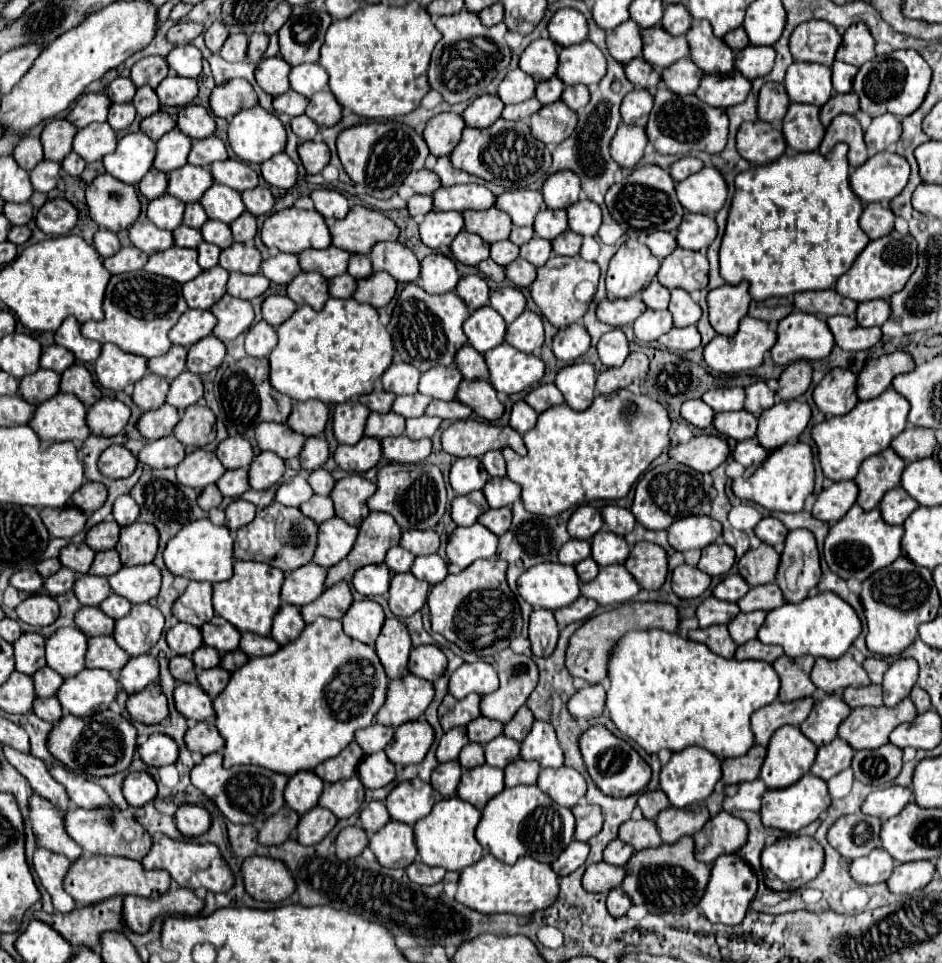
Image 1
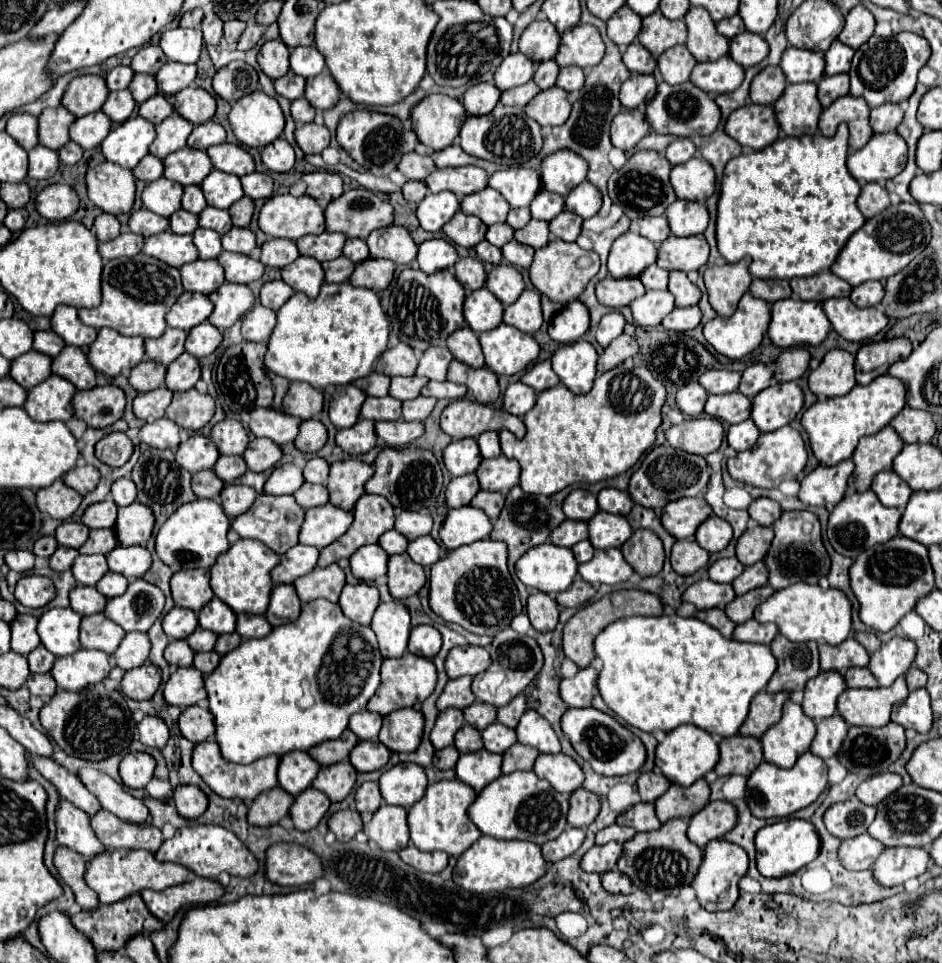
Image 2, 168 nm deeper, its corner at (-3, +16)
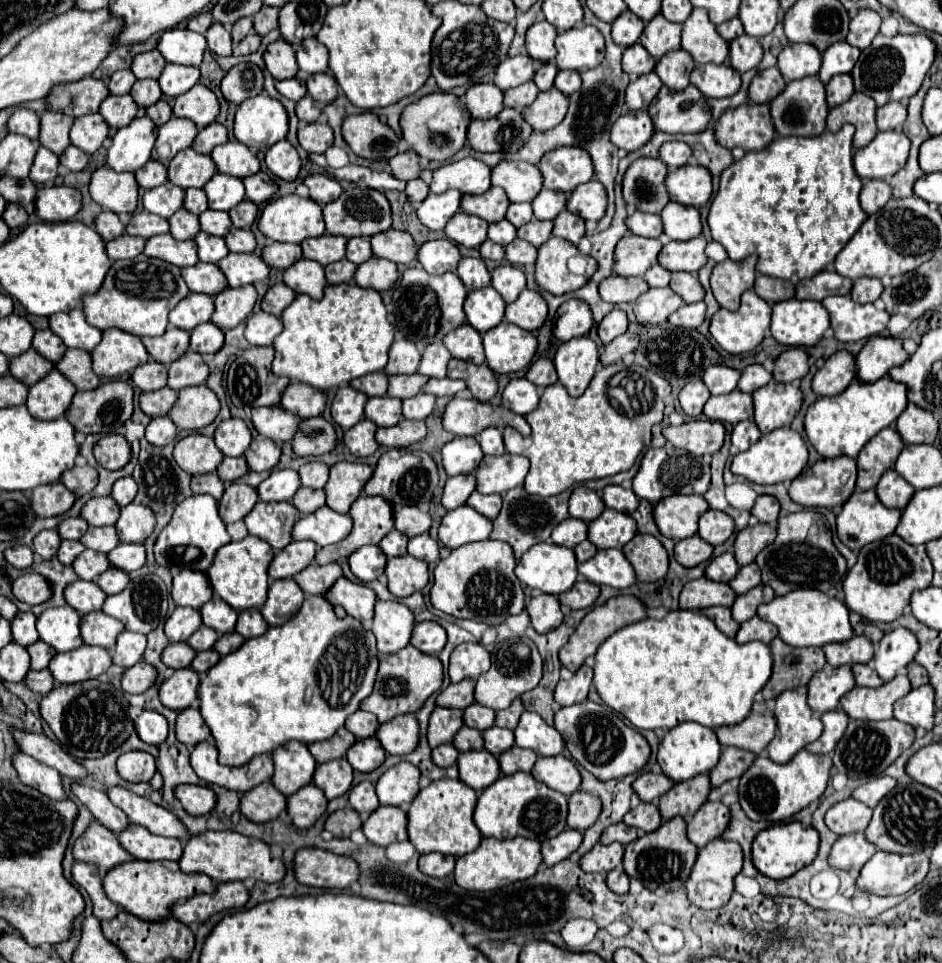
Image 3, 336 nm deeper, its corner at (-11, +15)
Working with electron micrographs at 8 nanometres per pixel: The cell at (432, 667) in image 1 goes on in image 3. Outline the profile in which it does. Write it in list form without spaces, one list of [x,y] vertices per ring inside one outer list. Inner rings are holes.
[[[421,621],[413,627],[413,635],[411,635],[411,645],[421,649],[423,653],[429,655],[437,655],[447,643],[447,635],[445,629],[435,623],[435,621]]]

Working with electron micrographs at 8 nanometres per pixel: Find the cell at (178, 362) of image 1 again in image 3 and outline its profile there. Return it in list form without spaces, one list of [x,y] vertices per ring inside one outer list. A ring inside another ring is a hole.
[[[167,327],[167,331],[159,337],[143,337],[143,345],[147,347],[147,353],[159,361],[169,365],[177,357],[181,357],[189,349],[189,333],[177,327]]]

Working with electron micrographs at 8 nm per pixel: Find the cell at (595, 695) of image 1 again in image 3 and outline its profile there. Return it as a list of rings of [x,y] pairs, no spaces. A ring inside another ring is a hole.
[[[581,665],[569,681],[559,681],[555,687],[555,701],[565,707],[573,703],[581,703],[587,699],[589,687],[593,681],[593,669],[587,665]]]

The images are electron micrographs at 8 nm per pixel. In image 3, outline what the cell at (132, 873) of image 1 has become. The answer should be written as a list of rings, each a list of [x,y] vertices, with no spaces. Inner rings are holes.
[[[129,861],[115,869],[111,869],[103,877],[103,887],[107,897],[121,905],[127,913],[133,913],[135,917],[143,921],[161,921],[169,919],[173,913],[173,905],[177,901],[191,899],[201,893],[215,893],[215,885],[211,877],[201,873],[183,873],[179,869],[177,861]]]

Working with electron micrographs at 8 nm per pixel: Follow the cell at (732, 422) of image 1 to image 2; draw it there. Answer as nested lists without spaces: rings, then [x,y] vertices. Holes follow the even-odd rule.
[[[741,392],[709,396],[705,404],[705,412],[717,420],[725,420],[729,424],[739,424],[751,414],[751,400]]]

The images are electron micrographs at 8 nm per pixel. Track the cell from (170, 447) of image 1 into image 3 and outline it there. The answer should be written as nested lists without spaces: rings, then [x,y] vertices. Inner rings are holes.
[[[169,417],[151,419],[151,423],[147,425],[147,431],[145,431],[145,439],[151,445],[159,445],[159,447],[175,441],[175,437],[177,437],[177,427]]]

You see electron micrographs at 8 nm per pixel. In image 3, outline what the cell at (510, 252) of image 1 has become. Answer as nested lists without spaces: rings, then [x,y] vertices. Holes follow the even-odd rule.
[[[505,219],[505,221],[497,221],[493,225],[489,225],[489,233],[487,237],[503,247],[507,247],[515,237],[517,237],[517,229]]]

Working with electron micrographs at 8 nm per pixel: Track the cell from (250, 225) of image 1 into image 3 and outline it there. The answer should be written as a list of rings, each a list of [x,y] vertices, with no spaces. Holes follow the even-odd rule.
[[[241,201],[237,207],[233,207],[229,211],[229,217],[233,221],[233,227],[243,227],[243,229],[249,229],[257,217],[257,205],[251,203],[251,201]]]

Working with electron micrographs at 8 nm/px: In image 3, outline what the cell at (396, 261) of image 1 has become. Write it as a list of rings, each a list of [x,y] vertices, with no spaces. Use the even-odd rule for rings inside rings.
[[[387,229],[385,233],[371,237],[371,249],[377,257],[393,263],[411,263],[417,257],[417,245],[405,231]]]

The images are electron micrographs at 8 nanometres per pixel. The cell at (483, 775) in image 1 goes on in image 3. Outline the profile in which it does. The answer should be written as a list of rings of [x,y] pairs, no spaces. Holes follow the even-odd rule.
[[[467,751],[459,753],[459,779],[469,785],[475,793],[483,793],[501,775],[497,757],[489,751]]]

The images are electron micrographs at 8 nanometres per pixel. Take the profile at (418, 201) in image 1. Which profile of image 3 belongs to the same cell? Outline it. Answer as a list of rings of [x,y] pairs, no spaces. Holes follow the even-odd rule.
[[[411,179],[411,181],[407,183],[405,193],[407,193],[407,199],[409,199],[411,203],[419,205],[419,203],[429,195],[429,187],[427,187],[421,179]]]

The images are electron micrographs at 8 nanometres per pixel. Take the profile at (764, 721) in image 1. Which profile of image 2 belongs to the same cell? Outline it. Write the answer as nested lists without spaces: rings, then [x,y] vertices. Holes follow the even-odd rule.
[[[767,690],[759,692],[759,696],[755,696],[755,700],[751,702],[749,716],[743,722],[741,734],[761,738],[775,722],[781,720],[781,708],[787,700],[789,692],[777,692],[777,694],[769,694]]]

